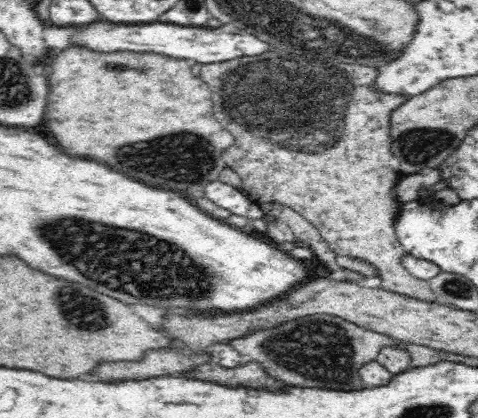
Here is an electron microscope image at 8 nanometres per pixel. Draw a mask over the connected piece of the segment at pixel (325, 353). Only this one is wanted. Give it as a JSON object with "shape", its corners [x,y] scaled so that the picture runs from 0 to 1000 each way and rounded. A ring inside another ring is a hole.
{"shape":[[[655,751],[628,756],[603,770],[590,770],[573,785],[548,785],[519,794],[502,809],[475,818],[500,847],[519,847],[536,861],[565,900],[640,928],[690,928],[690,933],[749,933],[766,919],[747,904],[749,880],[785,864],[803,830],[837,830],[862,852],[862,876],[870,880],[921,866],[918,842],[889,828],[833,816],[805,799],[785,797],[768,785],[728,770],[718,761]]]}

